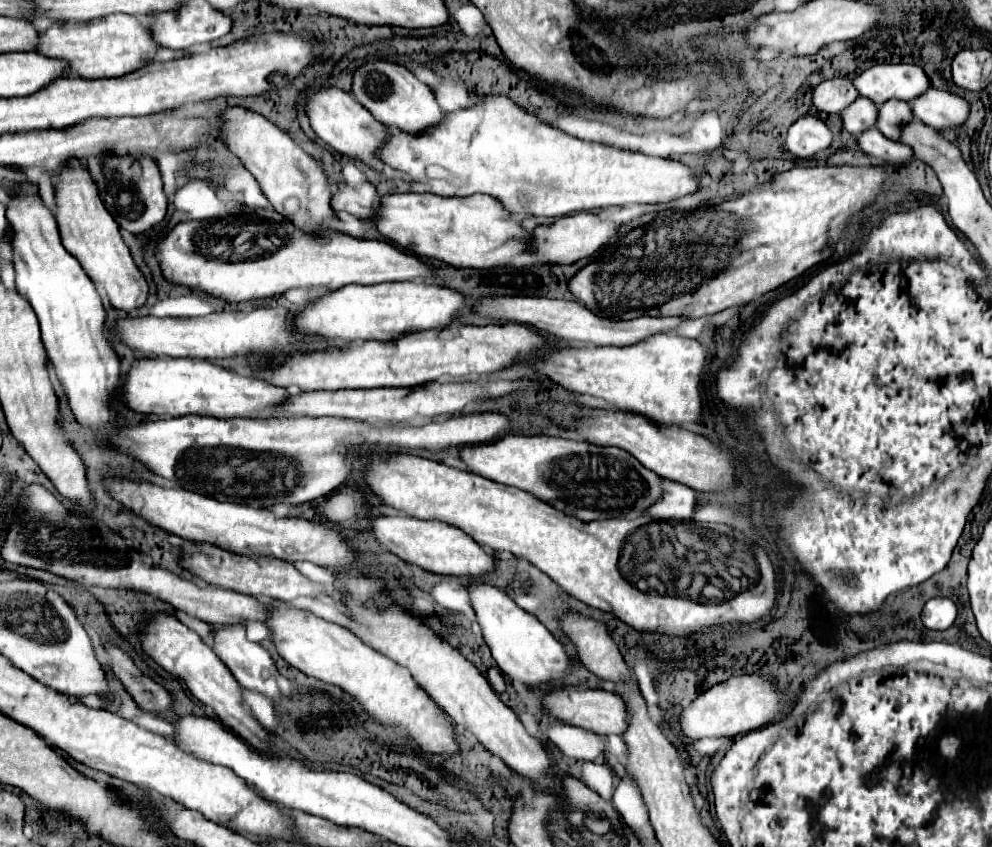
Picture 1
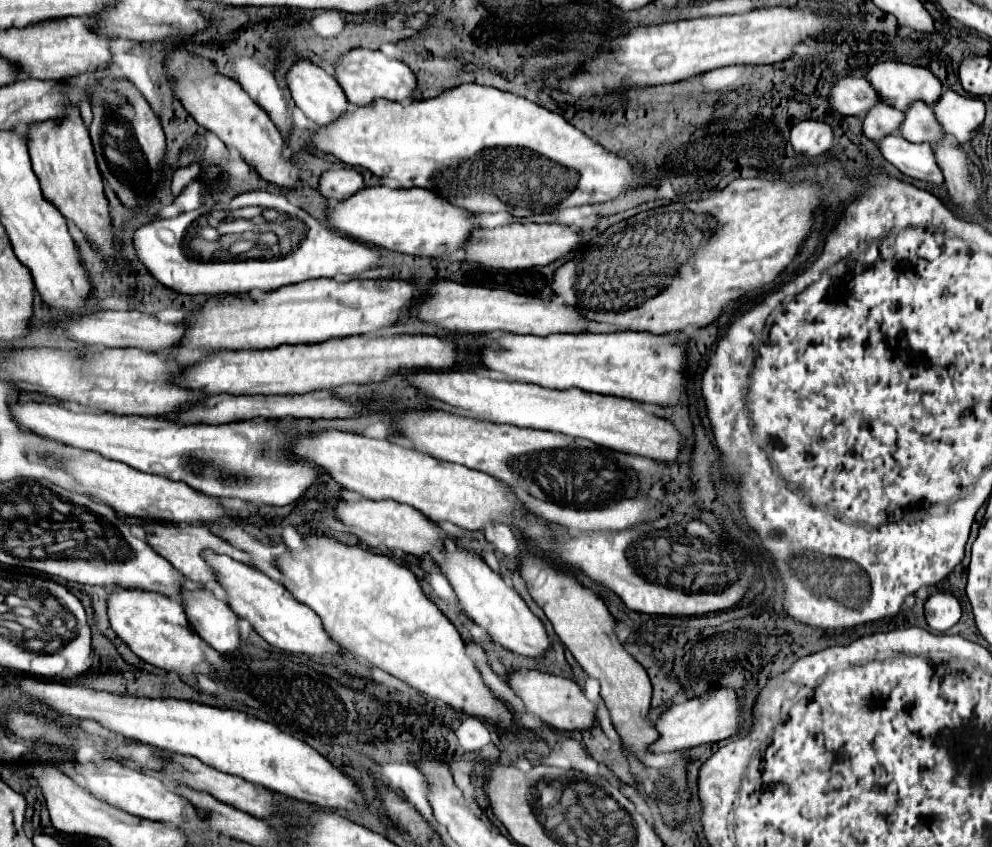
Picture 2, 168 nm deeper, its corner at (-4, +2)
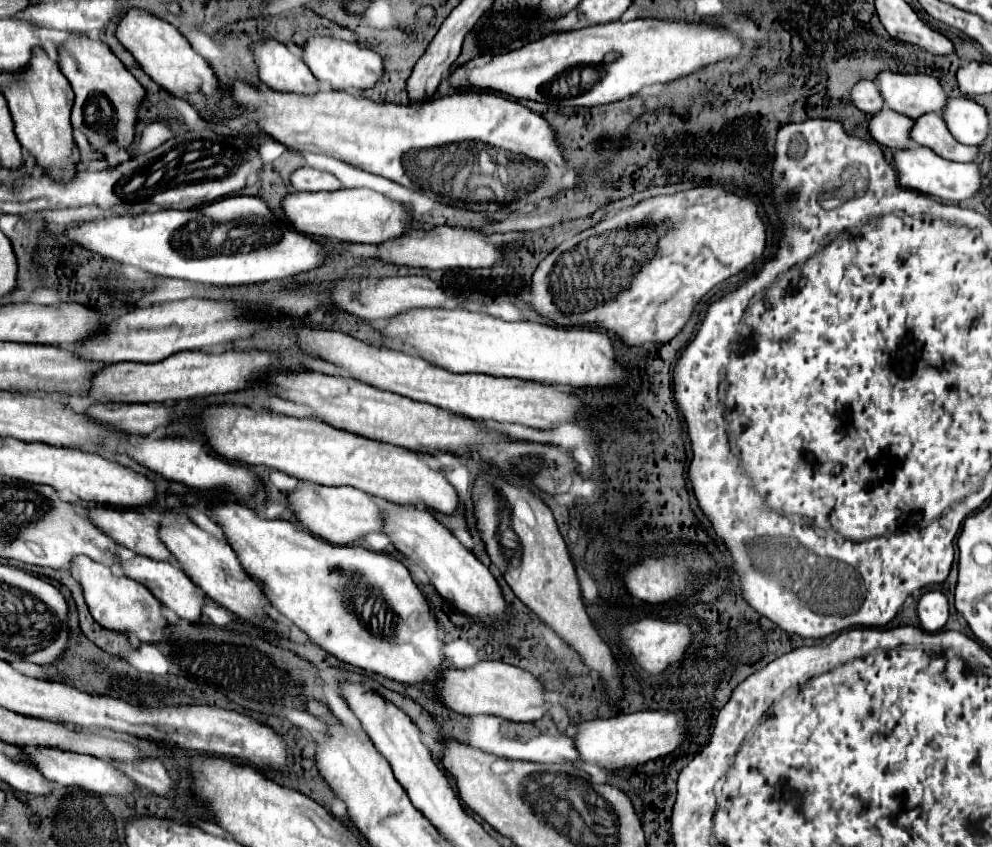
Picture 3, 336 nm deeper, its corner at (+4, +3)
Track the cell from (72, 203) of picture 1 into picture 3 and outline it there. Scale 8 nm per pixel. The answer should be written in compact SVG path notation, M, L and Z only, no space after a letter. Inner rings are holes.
M37 49L33 53L33 59L29 63L29 69L23 71L23 81L21 83L11 83L7 87L7 91L3 93L15 123L15 135L21 143L23 149L27 149L33 157L35 163L51 177L51 179L73 179L73 175L77 175L77 159L75 159L75 151L77 151L77 143L73 139L73 129L71 129L71 109L73 109L73 91L69 81L65 79L65 75L61 73L59 65L55 61L51 61L47 57L47 53L43 49Z

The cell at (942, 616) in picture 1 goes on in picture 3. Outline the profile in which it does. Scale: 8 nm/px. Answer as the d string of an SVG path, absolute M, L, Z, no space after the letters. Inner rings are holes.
M927 591L917 605L917 615L921 621L921 627L929 633L941 631L949 617L949 601L939 591Z

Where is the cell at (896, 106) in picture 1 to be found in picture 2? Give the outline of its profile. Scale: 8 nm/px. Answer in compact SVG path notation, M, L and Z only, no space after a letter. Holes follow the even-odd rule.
M917 102L917 104L911 104L909 112L905 112L905 120L901 124L901 136L909 142L937 144L943 140L945 132L937 122L931 106Z

